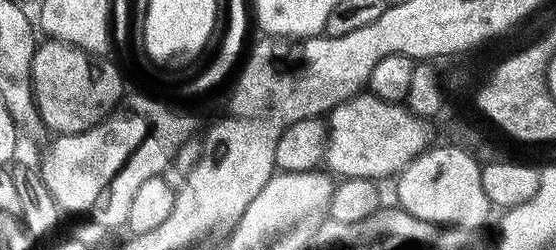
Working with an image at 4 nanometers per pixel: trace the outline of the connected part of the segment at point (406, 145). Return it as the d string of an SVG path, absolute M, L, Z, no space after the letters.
M369 92L341 102L328 115L325 169L339 179L377 180L397 175L427 149L426 130L422 126L425 126L423 119L416 117L405 105L386 102Z

